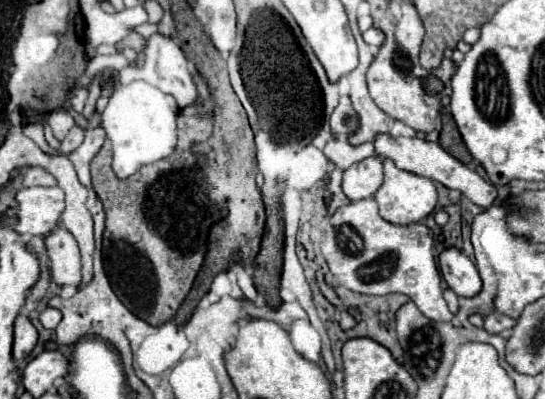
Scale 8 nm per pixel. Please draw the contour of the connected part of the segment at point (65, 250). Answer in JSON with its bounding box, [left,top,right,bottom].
[44,227,80,285]

